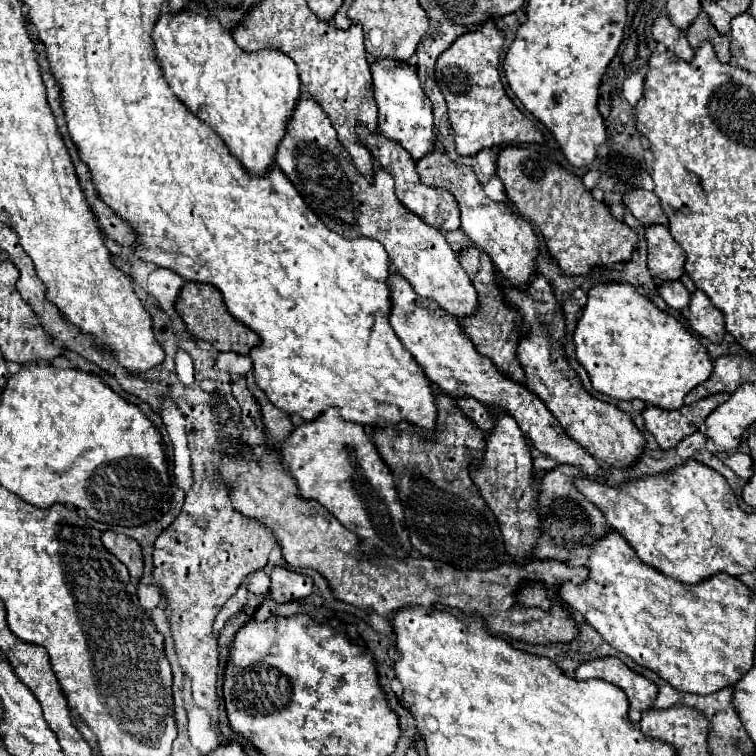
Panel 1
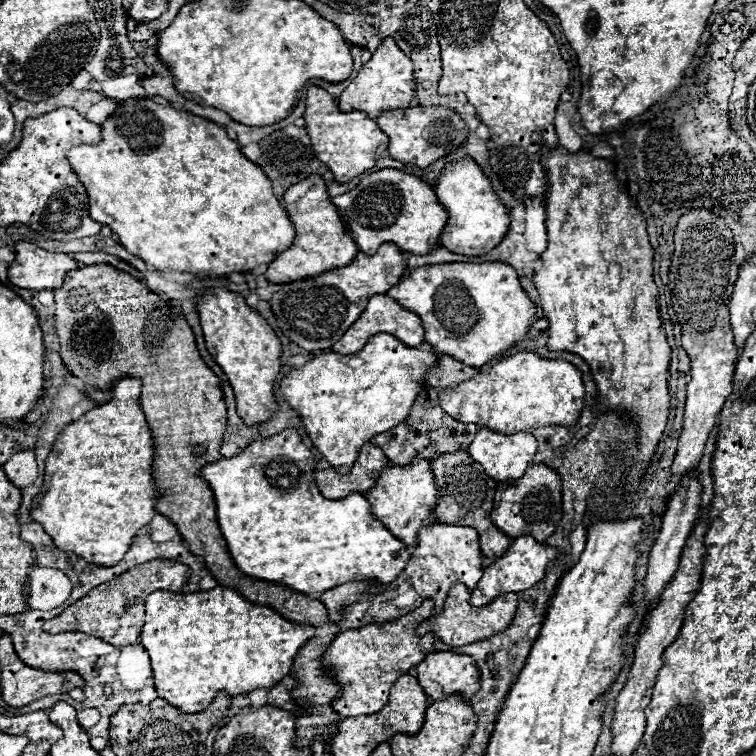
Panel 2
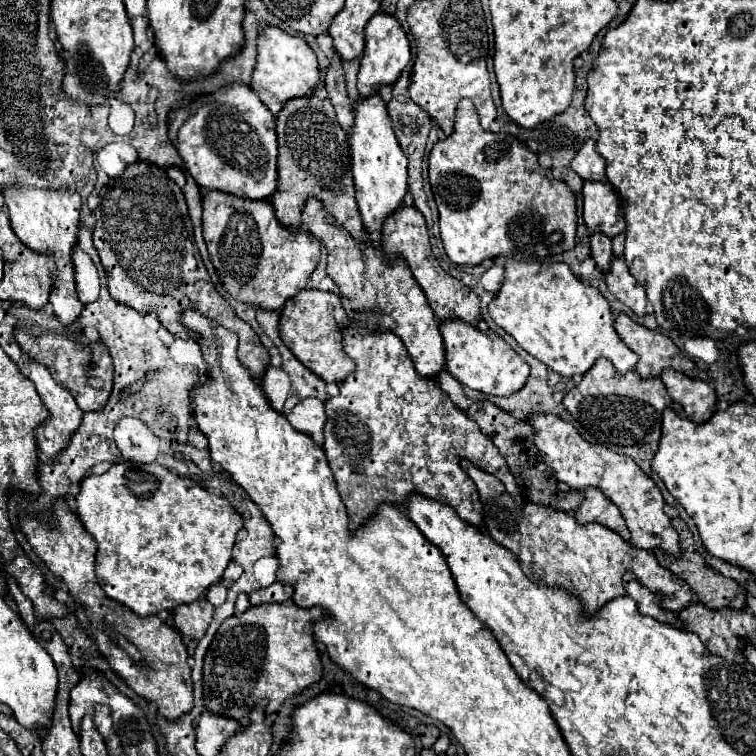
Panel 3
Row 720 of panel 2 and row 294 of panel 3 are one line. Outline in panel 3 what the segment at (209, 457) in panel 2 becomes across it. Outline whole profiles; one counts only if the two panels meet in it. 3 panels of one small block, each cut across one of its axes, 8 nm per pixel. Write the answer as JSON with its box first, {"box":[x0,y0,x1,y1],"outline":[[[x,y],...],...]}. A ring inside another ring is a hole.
{"box":[280,290,352,382],"outline":[[[302,290],[292,300],[288,300],[280,312],[280,338],[294,352],[294,356],[318,374],[326,382],[342,382],[352,374],[352,360],[344,354],[342,330],[348,326],[348,314],[344,310],[342,298],[334,292]]]}

